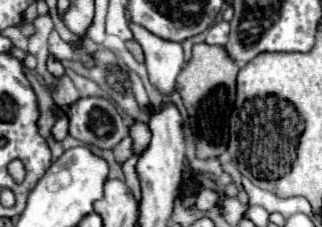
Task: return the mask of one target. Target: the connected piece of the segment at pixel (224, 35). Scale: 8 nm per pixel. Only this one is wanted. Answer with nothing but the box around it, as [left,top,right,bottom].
[206,21,230,47]

